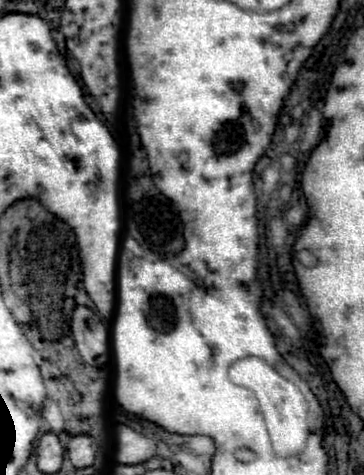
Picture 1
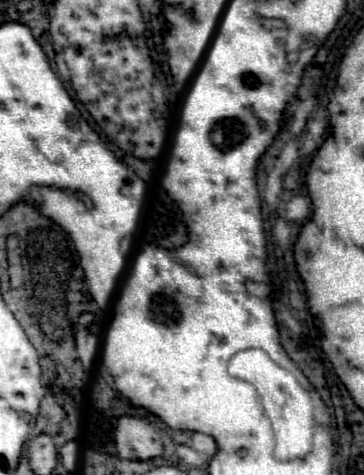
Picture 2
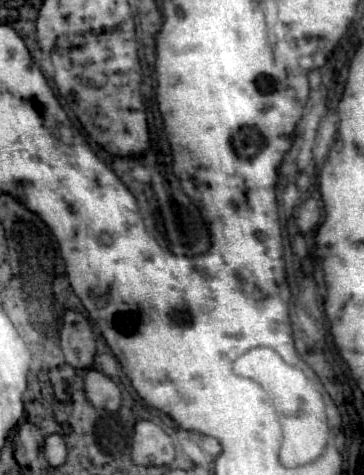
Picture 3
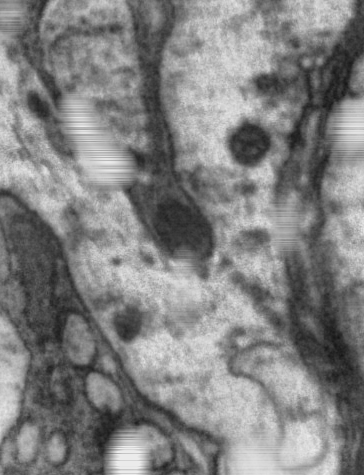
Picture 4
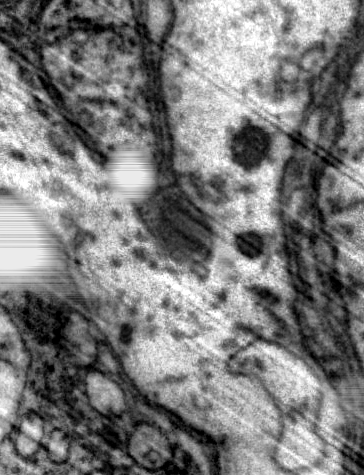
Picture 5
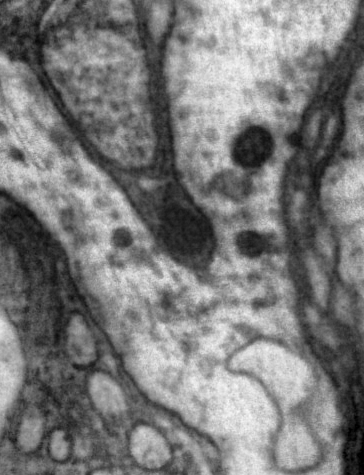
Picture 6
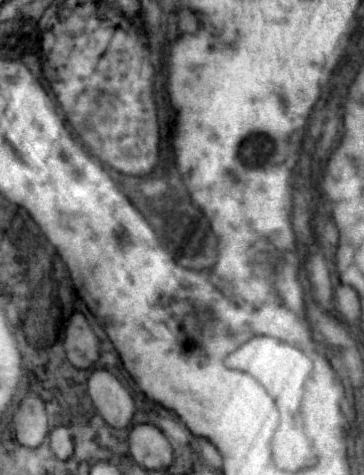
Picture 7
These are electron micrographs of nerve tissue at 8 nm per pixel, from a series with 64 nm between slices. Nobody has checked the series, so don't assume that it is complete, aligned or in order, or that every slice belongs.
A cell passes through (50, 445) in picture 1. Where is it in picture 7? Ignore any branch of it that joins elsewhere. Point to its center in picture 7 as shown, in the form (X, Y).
(31, 421)

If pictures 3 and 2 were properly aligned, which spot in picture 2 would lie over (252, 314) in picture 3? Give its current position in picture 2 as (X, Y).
(240, 310)

